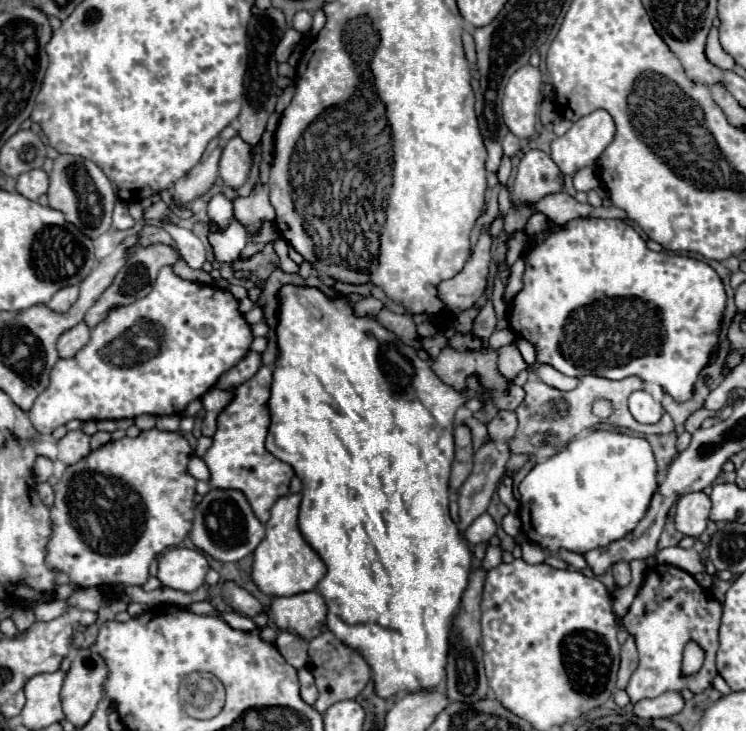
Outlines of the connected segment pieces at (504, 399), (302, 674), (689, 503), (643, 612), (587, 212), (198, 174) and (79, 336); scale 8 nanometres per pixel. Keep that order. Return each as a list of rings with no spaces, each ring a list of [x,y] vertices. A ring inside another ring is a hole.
[[[510,327],[496,329],[496,331],[492,333],[492,337],[490,337],[490,341],[488,341],[490,347],[488,347],[486,353],[482,353],[482,351],[468,351],[468,349],[464,349],[464,351],[454,351],[454,349],[450,349],[450,347],[444,347],[444,349],[440,351],[440,355],[436,357],[436,363],[432,363],[432,371],[434,371],[446,385],[452,385],[452,387],[456,387],[456,389],[462,389],[466,377],[476,373],[476,375],[480,375],[480,381],[482,381],[484,389],[492,395],[492,403],[494,403],[498,409],[514,411],[514,409],[524,401],[524,389],[518,387],[518,385],[514,385],[514,383],[510,383],[510,391],[506,393],[508,381],[506,381],[506,379],[498,373],[498,369],[496,369],[496,363],[498,363],[496,349],[502,347],[502,345],[506,345],[506,343],[510,343],[510,341],[514,341],[514,337],[516,337],[516,333],[514,333]]]
[[[300,669],[298,671],[298,679],[300,679],[300,695],[308,705],[314,705],[314,701],[318,699],[318,691],[314,685],[314,677],[308,669]]]
[[[688,493],[678,499],[674,527],[686,537],[700,537],[706,531],[710,515],[710,499],[706,493]]]
[[[656,565],[646,571],[646,579],[642,589],[638,591],[628,615],[624,617],[624,625],[628,633],[636,637],[640,663],[630,677],[626,687],[632,705],[640,699],[658,697],[664,691],[688,687],[692,693],[700,693],[710,687],[716,665],[714,657],[718,651],[718,627],[720,627],[722,605],[716,599],[710,599],[706,589],[702,589],[694,577],[682,569],[672,565]],[[688,641],[696,641],[704,651],[704,665],[694,675],[682,675],[682,653]]]
[[[564,191],[562,193],[554,193],[550,197],[544,197],[536,205],[532,205],[532,209],[544,213],[548,219],[552,219],[558,225],[568,223],[568,221],[578,219],[578,217],[626,219],[626,213],[622,213],[620,209],[614,209],[614,207],[592,207],[588,203],[584,205],[584,203],[578,203],[572,195],[568,195]]]
[[[226,127],[222,129],[220,135],[216,135],[208,147],[206,147],[206,153],[202,155],[202,159],[184,175],[176,181],[176,187],[174,187],[174,197],[182,203],[190,203],[192,199],[204,195],[216,181],[218,177],[218,161],[220,161],[220,155],[222,155],[222,149],[224,145],[236,137],[236,129],[234,127]]]
[[[78,323],[76,327],[72,327],[72,329],[68,329],[66,333],[62,333],[62,337],[58,339],[58,345],[56,345],[58,355],[60,355],[62,359],[74,357],[74,355],[88,343],[88,339],[90,339],[90,329],[88,329],[88,325],[86,325],[86,323]]]

